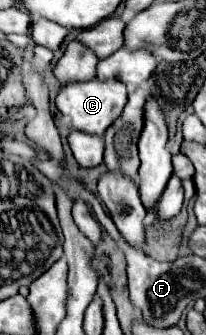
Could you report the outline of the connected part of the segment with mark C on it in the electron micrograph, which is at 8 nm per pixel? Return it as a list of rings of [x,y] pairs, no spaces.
[[[91,79],[87,83],[71,83],[71,85],[65,85],[57,99],[55,99],[55,105],[61,113],[69,115],[71,119],[71,125],[77,129],[77,131],[83,131],[83,133],[91,133],[91,135],[105,135],[105,129],[119,117],[119,113],[123,111],[127,103],[127,91],[125,91],[125,85],[119,83],[119,81],[97,81],[97,79]]]

